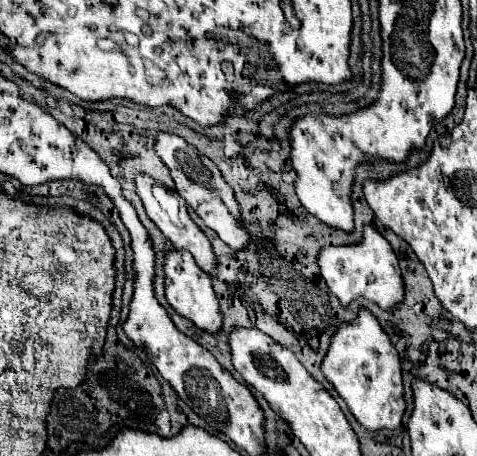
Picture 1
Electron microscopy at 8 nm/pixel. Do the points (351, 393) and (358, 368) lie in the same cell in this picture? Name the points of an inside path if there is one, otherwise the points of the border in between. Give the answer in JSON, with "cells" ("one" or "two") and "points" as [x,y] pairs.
{"cells":"one","points":[[356,381]]}

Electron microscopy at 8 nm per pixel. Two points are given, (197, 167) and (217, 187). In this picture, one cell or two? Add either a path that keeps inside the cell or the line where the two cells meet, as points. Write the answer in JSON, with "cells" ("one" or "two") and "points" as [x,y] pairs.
{"cells":"one","points":[[214,184]]}

